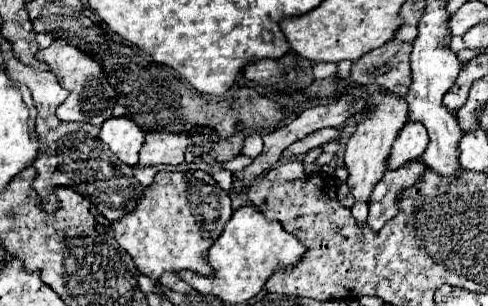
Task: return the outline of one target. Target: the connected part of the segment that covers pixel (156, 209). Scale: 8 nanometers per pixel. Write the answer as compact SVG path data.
M157 172L155 182L137 198L137 206L111 222L111 234L149 278L159 280L165 270L193 270L211 276L213 268L207 262L207 250L221 234L231 212L229 192L221 190L209 172Z

